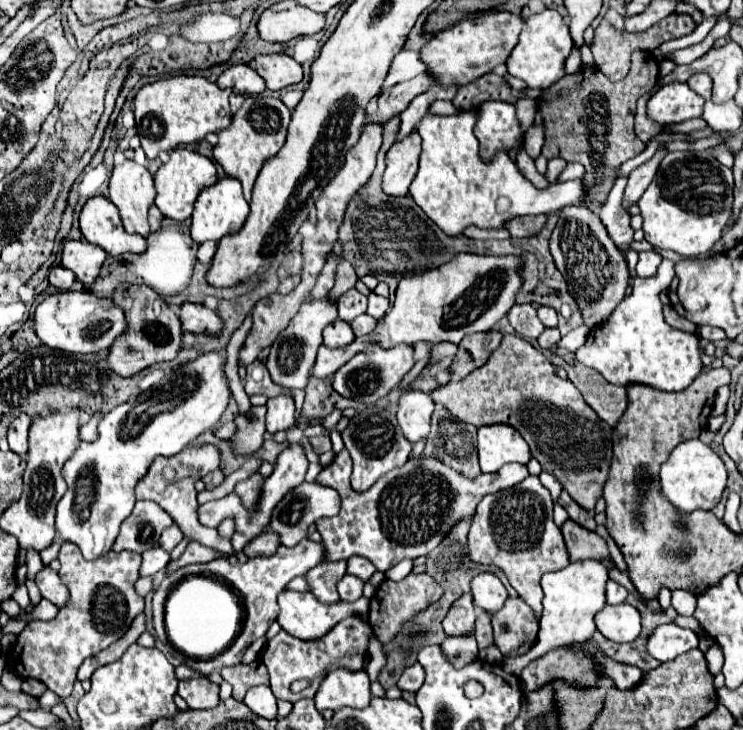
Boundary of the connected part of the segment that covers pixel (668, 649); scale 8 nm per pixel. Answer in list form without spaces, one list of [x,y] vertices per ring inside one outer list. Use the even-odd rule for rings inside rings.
[[[664,624],[652,632],[646,648],[656,660],[668,662],[692,648],[698,648],[698,634],[676,624]]]

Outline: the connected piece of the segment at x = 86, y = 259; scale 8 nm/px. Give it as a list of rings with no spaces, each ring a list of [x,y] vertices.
[[[66,240],[62,252],[62,266],[76,274],[84,286],[92,284],[100,274],[100,268],[106,260],[106,252],[100,246],[86,244],[84,240]]]

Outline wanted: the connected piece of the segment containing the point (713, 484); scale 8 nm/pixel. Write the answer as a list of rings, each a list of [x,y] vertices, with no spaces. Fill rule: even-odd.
[[[686,440],[662,464],[660,486],[664,496],[682,514],[690,514],[694,510],[712,510],[720,502],[722,490],[726,486],[726,466],[708,444],[700,440]]]

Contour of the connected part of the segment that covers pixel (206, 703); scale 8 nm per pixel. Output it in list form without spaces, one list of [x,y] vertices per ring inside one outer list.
[[[196,678],[180,682],[178,694],[188,702],[192,710],[214,708],[218,700],[218,684],[212,684],[208,678]]]

